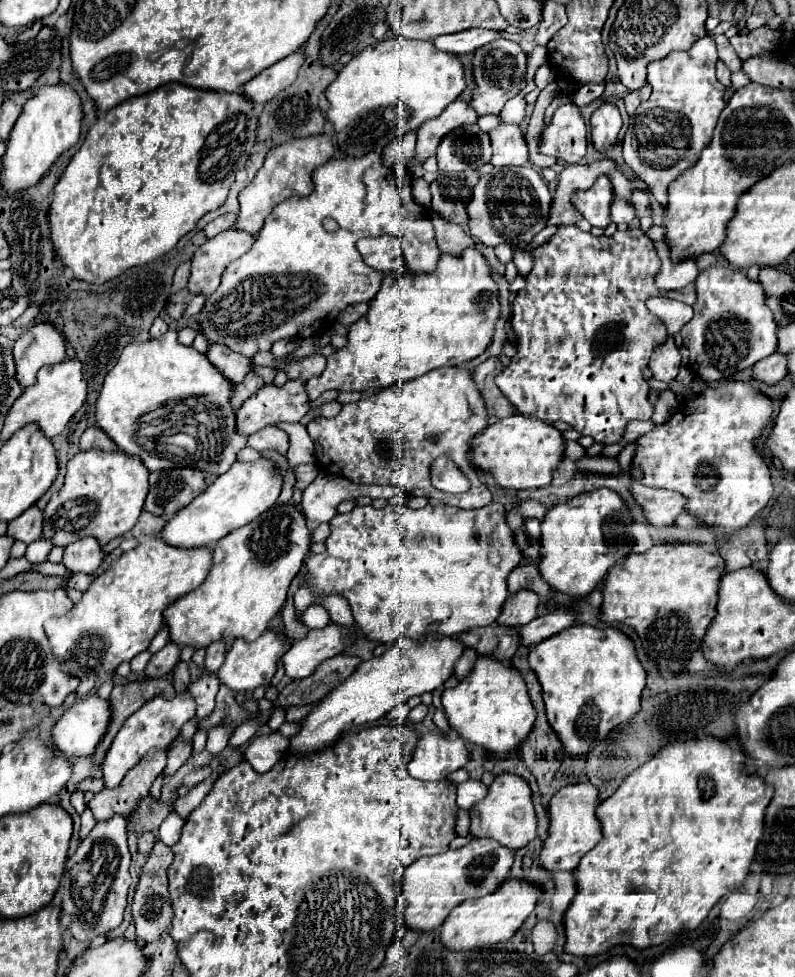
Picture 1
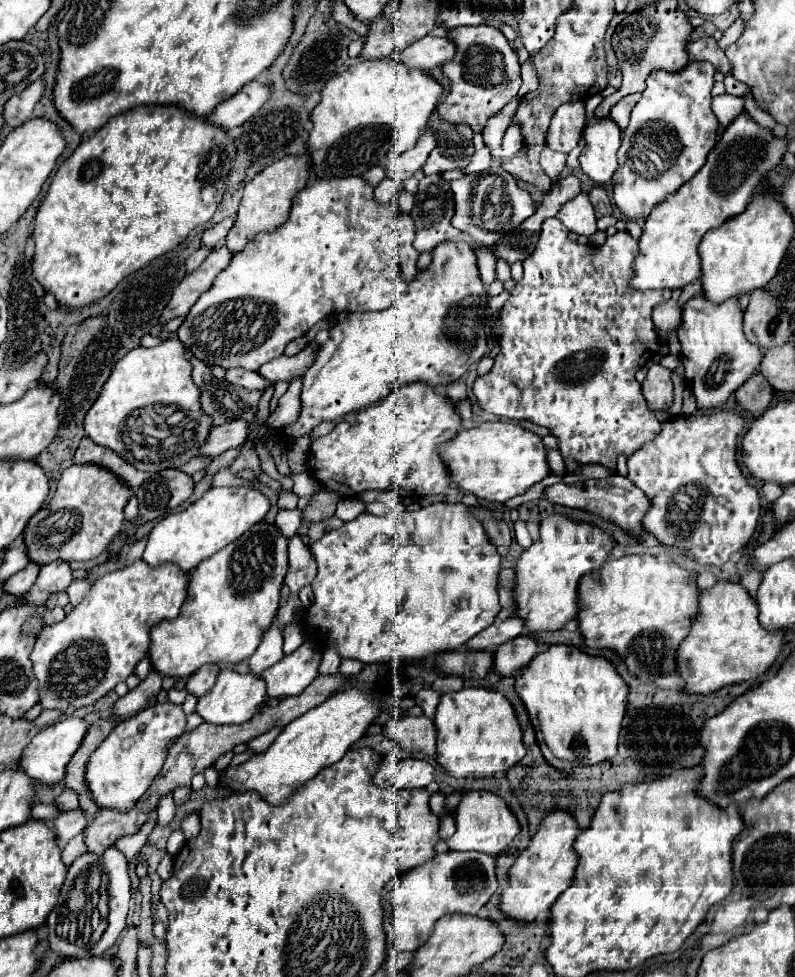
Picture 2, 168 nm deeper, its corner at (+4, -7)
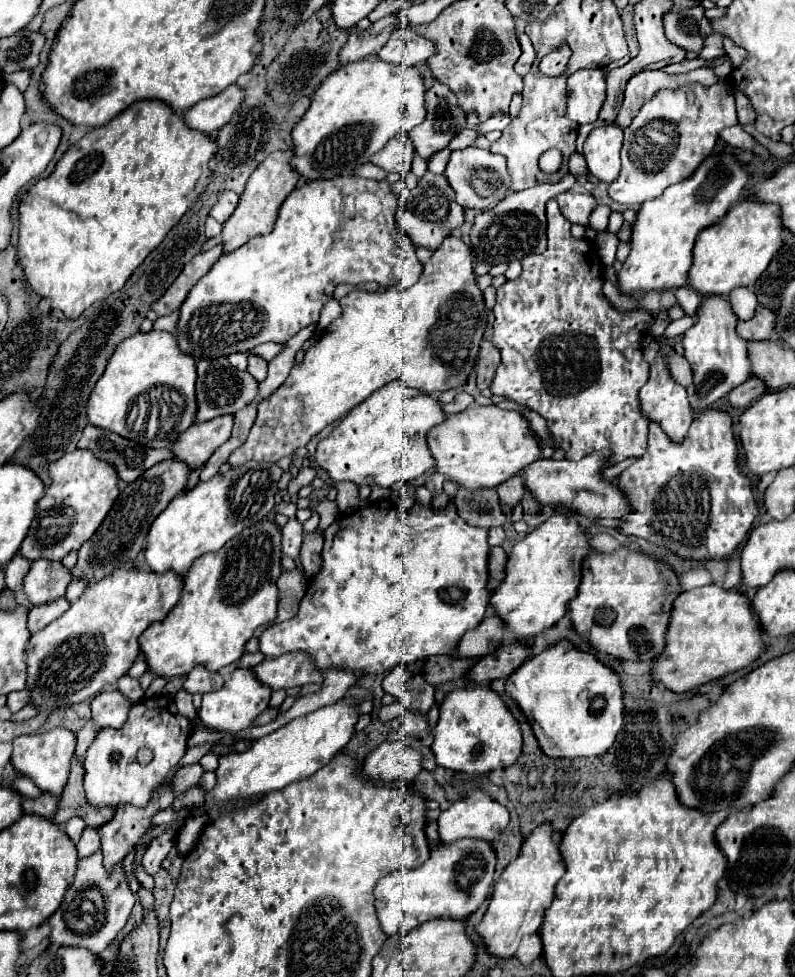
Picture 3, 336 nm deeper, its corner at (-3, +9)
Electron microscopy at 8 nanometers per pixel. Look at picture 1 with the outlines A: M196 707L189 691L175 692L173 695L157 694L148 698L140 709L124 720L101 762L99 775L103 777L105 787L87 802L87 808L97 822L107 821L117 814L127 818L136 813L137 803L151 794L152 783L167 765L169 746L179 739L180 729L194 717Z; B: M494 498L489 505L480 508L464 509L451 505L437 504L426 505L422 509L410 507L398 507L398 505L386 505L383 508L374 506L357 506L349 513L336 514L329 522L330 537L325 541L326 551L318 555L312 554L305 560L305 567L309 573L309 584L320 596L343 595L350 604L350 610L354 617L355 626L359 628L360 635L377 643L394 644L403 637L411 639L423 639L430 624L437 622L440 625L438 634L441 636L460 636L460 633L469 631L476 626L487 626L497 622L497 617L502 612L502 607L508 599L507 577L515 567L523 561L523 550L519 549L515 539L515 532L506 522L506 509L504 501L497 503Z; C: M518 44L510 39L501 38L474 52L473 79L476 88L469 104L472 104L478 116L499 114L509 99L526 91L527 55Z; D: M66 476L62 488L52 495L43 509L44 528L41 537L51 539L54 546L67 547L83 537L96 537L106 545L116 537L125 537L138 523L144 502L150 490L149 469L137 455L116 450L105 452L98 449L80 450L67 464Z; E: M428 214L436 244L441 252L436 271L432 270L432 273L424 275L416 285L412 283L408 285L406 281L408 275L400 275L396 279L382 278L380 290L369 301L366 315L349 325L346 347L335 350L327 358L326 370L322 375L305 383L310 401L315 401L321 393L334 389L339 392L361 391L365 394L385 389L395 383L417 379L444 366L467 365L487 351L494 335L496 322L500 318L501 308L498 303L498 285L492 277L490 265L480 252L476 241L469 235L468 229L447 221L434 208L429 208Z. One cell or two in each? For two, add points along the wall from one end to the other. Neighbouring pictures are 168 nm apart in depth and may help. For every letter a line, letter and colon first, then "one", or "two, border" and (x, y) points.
A: two, border (168, 748), (152, 748), (123, 776), (117, 785), (105, 787)
B: one
C: one
D: one
E: two, border (476, 245), (467, 246), (456, 254), (441, 253)

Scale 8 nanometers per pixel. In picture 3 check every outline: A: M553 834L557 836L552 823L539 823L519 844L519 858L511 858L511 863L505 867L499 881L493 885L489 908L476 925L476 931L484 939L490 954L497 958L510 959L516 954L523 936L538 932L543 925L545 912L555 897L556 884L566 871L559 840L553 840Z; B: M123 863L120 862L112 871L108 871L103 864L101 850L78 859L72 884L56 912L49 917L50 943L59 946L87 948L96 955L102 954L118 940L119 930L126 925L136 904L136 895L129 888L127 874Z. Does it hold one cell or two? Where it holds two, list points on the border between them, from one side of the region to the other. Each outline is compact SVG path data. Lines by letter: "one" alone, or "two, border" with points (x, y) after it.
A: one
B: one

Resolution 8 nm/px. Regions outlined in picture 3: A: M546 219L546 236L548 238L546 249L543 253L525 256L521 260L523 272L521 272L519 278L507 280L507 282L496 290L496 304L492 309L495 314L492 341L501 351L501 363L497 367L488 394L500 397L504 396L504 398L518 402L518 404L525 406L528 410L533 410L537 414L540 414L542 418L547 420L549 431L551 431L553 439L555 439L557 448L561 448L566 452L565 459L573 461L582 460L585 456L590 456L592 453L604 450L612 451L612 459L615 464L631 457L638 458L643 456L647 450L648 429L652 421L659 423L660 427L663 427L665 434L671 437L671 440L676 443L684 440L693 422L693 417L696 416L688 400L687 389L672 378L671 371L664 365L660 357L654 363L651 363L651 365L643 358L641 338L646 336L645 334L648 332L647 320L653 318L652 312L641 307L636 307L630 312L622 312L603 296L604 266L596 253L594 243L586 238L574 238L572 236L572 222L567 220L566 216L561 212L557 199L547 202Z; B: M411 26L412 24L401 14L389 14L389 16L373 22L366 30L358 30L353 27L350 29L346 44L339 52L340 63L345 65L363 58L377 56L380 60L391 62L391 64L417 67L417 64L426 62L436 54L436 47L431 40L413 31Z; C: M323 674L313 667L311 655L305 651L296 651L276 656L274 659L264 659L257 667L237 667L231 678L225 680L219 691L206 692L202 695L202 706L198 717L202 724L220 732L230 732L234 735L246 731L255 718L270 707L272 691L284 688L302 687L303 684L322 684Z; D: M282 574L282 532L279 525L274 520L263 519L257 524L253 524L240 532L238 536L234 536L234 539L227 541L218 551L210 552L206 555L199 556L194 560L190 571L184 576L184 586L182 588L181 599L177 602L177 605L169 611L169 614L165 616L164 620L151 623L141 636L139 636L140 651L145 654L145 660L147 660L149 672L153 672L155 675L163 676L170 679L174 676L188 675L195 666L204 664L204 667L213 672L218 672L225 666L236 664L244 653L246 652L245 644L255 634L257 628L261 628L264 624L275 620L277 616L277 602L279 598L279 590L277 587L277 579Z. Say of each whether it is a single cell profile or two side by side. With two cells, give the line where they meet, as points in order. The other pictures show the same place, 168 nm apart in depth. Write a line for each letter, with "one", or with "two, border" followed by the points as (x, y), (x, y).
A: two, border (650, 365), (647, 379), (638, 390), (638, 397), (642, 413), (651, 421)
B: two, border (410, 27), (397, 28), (379, 49), (377, 56)
C: two, border (252, 669), (253, 674), (272, 690)
D: one

